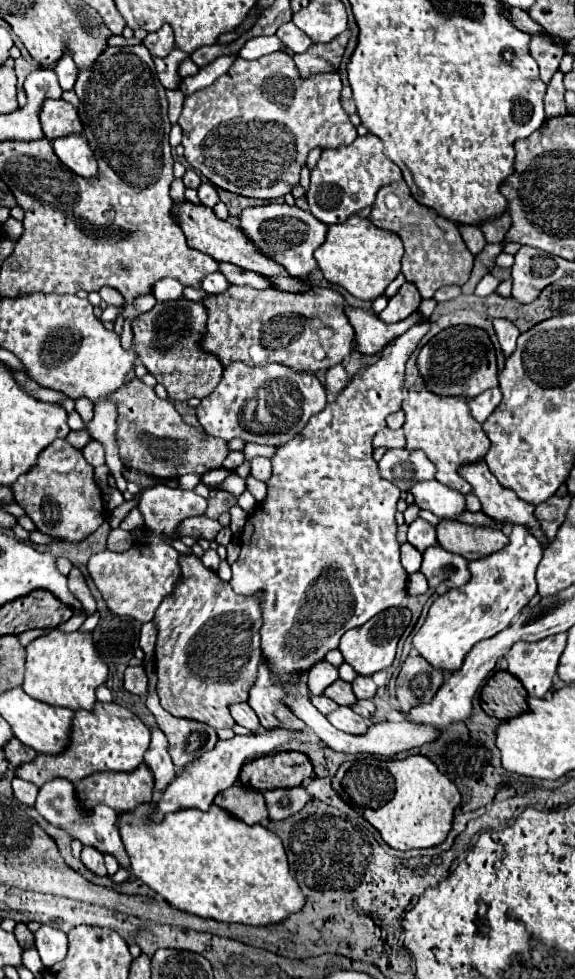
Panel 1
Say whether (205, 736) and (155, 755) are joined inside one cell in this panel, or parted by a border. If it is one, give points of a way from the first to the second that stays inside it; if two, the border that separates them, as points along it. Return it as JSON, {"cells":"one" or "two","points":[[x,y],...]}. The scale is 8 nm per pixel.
{"cells":"two","points":[[157,727],[168,737],[169,753],[174,766],[179,771]]}

